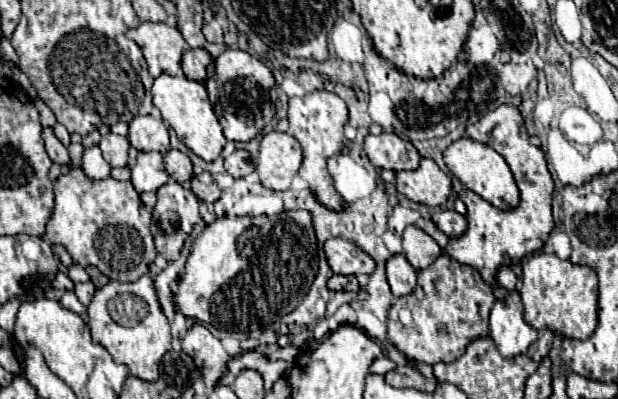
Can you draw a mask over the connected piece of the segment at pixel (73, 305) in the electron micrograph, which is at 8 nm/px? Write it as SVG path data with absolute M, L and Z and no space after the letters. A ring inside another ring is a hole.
M69 290L69 292L65 292L65 294L63 294L63 298L61 298L59 302L61 302L67 310L71 310L71 312L75 312L75 314L83 316L83 318L87 316L87 308L77 300L77 296L75 296L71 290Z

